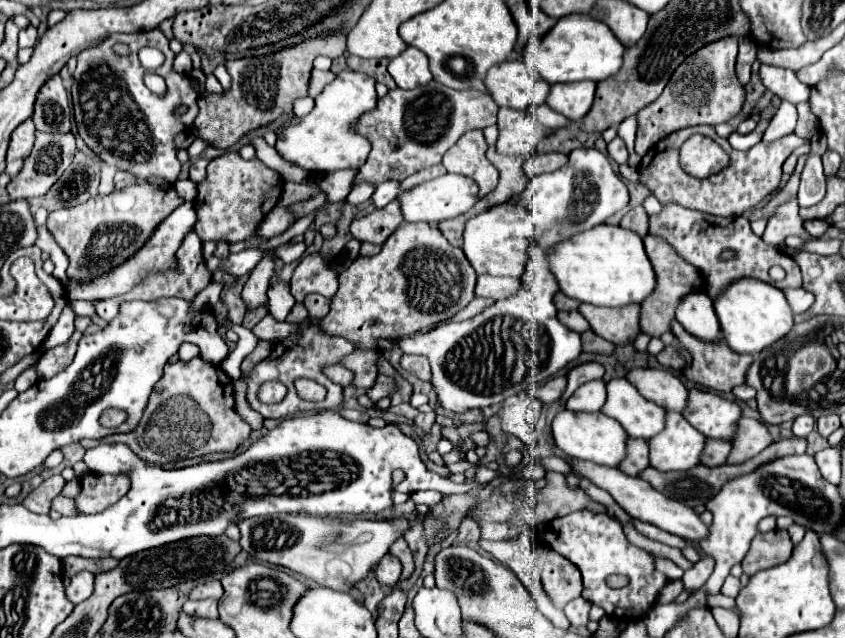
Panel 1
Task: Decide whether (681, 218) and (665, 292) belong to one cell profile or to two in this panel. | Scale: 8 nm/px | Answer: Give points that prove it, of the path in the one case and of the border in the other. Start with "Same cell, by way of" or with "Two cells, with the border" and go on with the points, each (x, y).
Two cells, with the border (649, 234), (659, 235), (666, 239), (674, 249), (677, 249), (680, 257), (698, 267), (706, 278), (707, 292)

